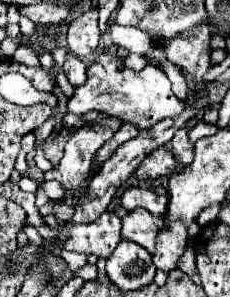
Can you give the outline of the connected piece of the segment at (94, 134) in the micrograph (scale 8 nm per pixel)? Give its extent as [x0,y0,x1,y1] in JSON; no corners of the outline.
[44,117,122,189]

